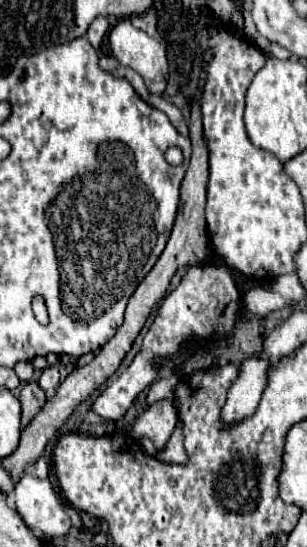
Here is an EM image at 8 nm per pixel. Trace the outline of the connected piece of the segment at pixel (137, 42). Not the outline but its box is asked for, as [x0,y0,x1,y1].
[108,20,168,94]

